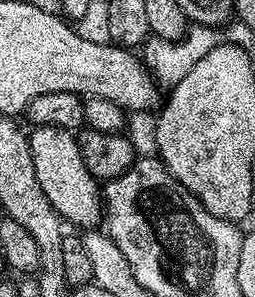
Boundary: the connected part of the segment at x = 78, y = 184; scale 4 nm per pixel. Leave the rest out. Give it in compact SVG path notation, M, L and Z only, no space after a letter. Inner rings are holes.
M56 127L34 128L29 138L33 169L37 169L37 182L41 184L45 197L49 197L49 205L53 205L59 218L68 224L76 223L79 229L98 228L105 215L101 183L89 173L89 169L85 169L85 157L81 157L78 138L72 132Z

